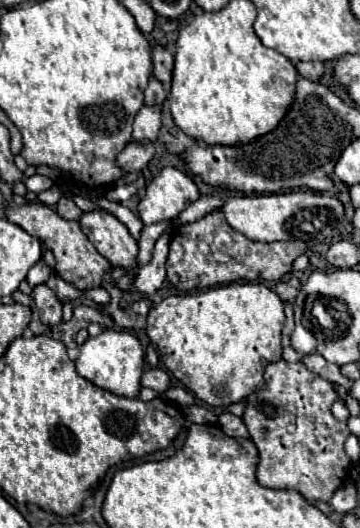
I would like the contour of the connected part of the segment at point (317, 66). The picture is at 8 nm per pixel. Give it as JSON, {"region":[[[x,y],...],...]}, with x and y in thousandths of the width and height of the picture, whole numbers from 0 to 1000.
{"region":[[[828,117],[822,133],[833,136],[833,144],[844,144],[867,155],[889,155],[889,148],[900,144],[900,121],[894,117]]]}

